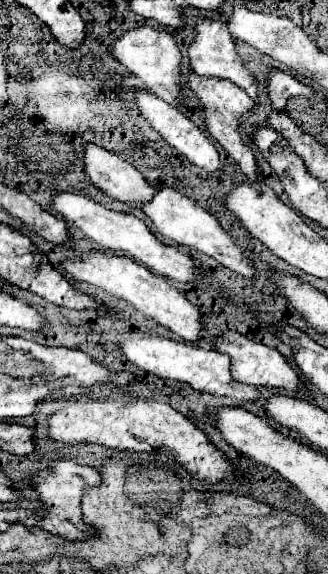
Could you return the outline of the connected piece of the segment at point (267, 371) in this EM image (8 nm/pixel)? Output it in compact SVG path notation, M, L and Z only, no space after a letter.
M226 330L222 336L218 336L214 340L214 348L220 354L228 354L232 360L232 378L236 378L238 382L244 384L252 384L252 386L268 386L268 388L288 388L288 390L300 390L300 376L298 372L286 362L286 358L276 350L276 348L268 348L260 342L254 342L246 336L242 336L240 332L234 330Z

